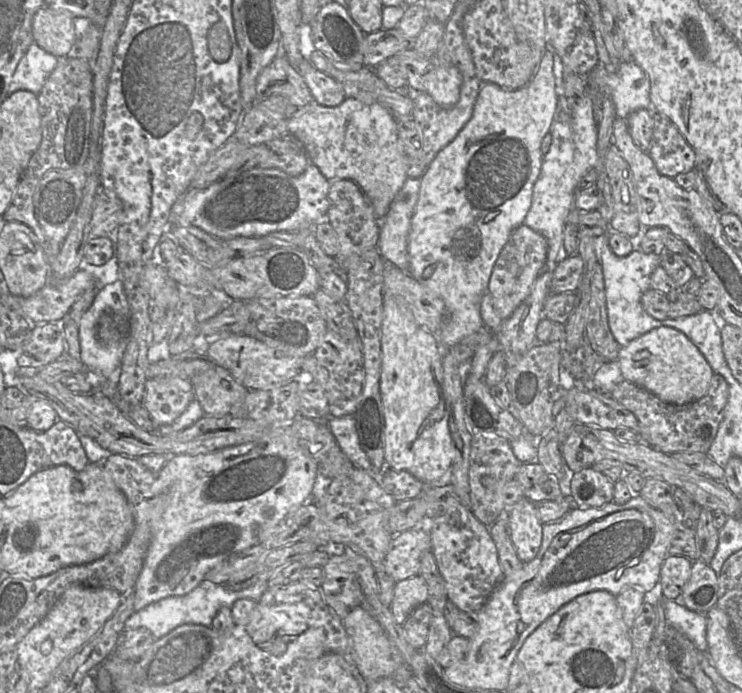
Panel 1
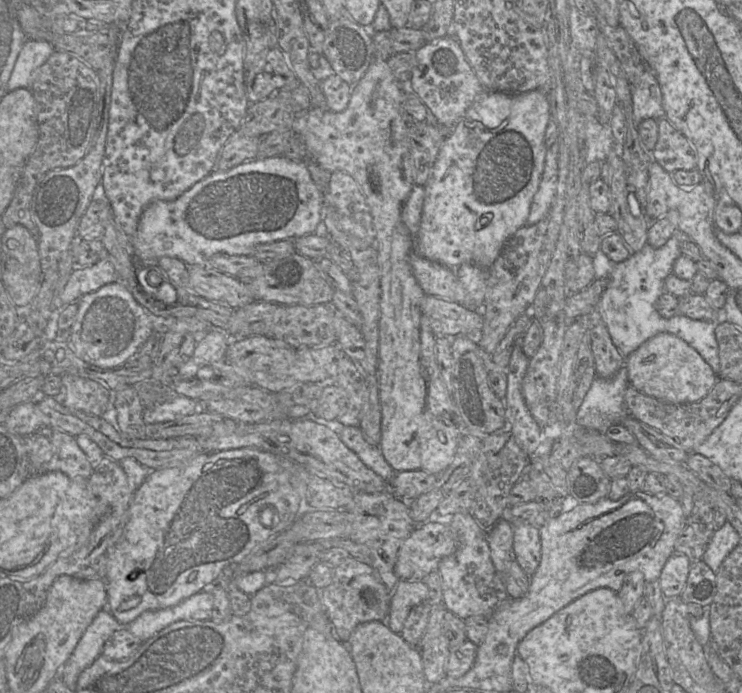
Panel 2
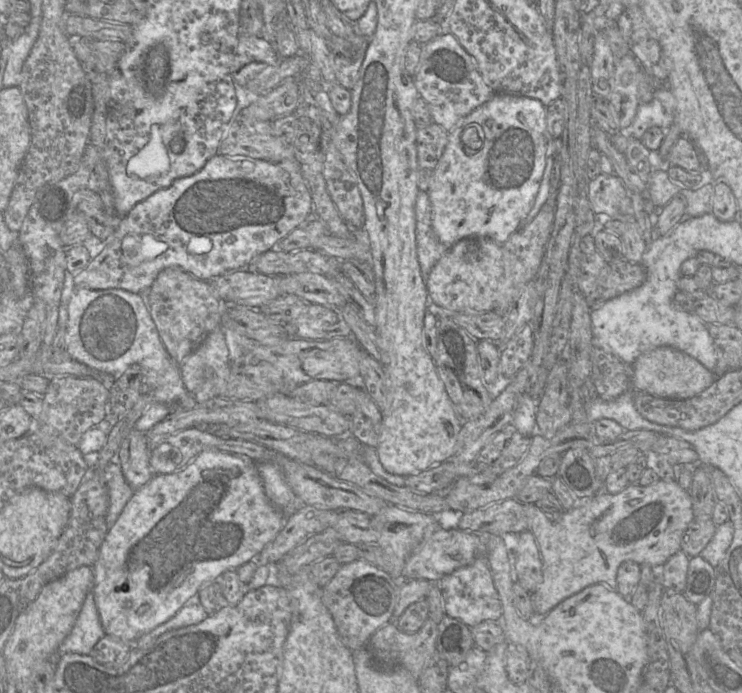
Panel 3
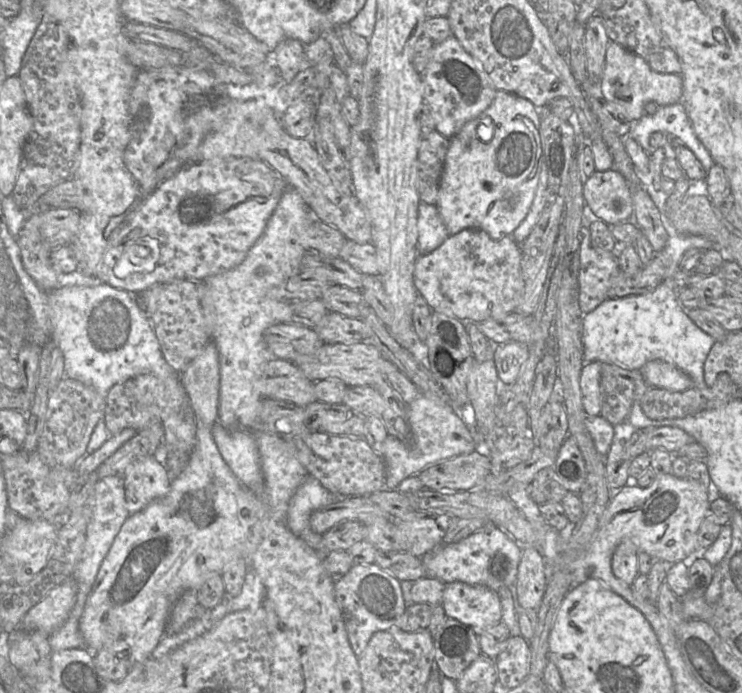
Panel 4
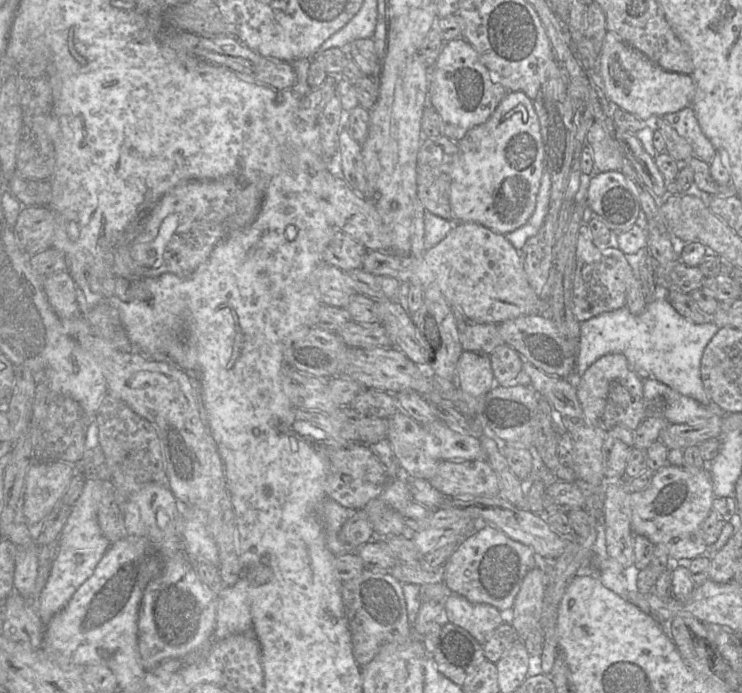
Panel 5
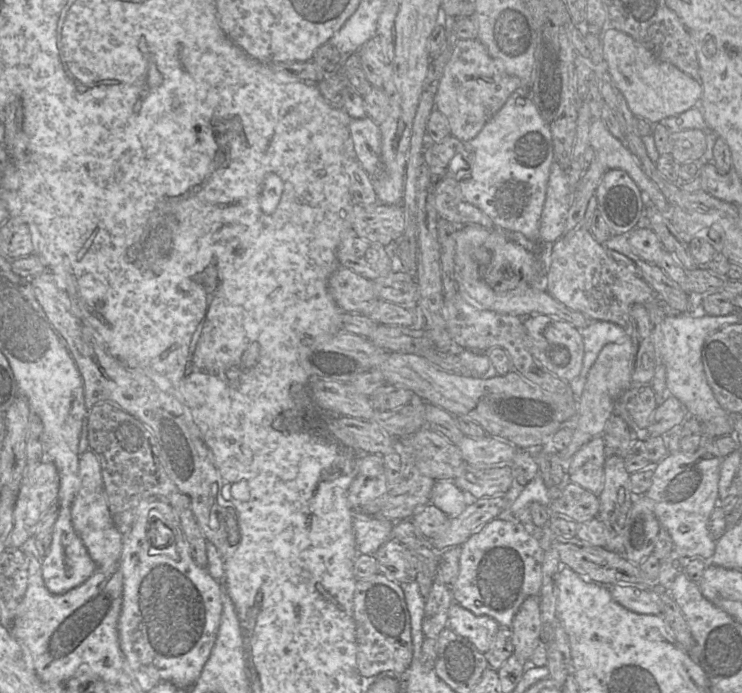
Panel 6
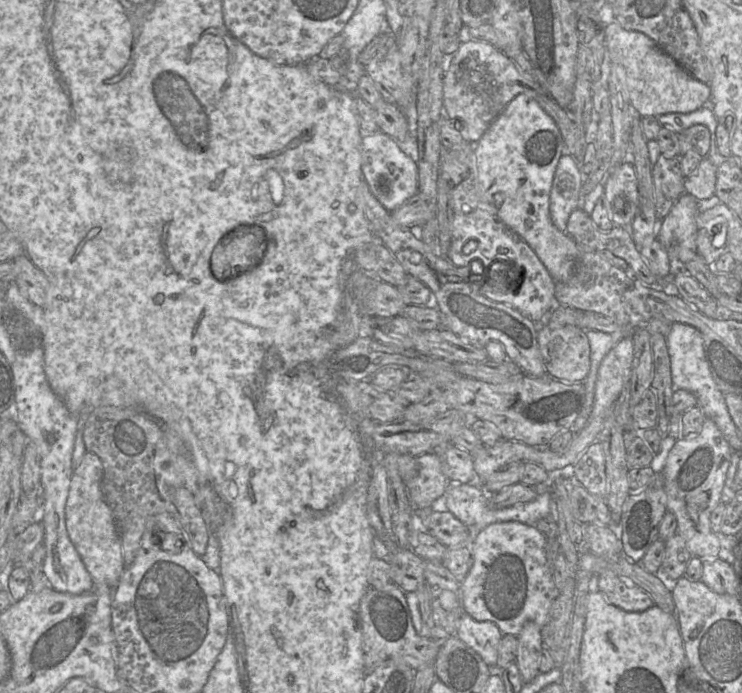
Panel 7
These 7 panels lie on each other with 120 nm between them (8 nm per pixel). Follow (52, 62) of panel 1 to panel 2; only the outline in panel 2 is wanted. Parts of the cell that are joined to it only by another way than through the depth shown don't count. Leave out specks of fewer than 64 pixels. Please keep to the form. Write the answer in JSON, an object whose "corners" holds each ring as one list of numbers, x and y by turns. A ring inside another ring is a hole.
{"corners":[[29,39,22,46,7,83,7,90,30,88,34,73,57,51,49,41]]}

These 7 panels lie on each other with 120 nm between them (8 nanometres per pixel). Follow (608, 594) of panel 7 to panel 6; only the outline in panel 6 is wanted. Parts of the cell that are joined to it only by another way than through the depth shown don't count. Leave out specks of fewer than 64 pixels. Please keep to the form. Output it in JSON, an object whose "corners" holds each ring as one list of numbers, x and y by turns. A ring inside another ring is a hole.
{"corners":[[611,585,609,591,626,609,647,615,661,615,662,602,654,591,647,591,631,585]]}

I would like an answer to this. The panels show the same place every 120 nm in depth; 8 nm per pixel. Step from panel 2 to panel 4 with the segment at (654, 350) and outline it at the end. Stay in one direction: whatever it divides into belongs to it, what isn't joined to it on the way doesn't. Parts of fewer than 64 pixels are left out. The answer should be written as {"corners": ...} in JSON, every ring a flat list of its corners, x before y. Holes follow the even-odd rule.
{"corners":[[660,360,647,362,640,371,650,387,681,392,693,386,685,372]]}

